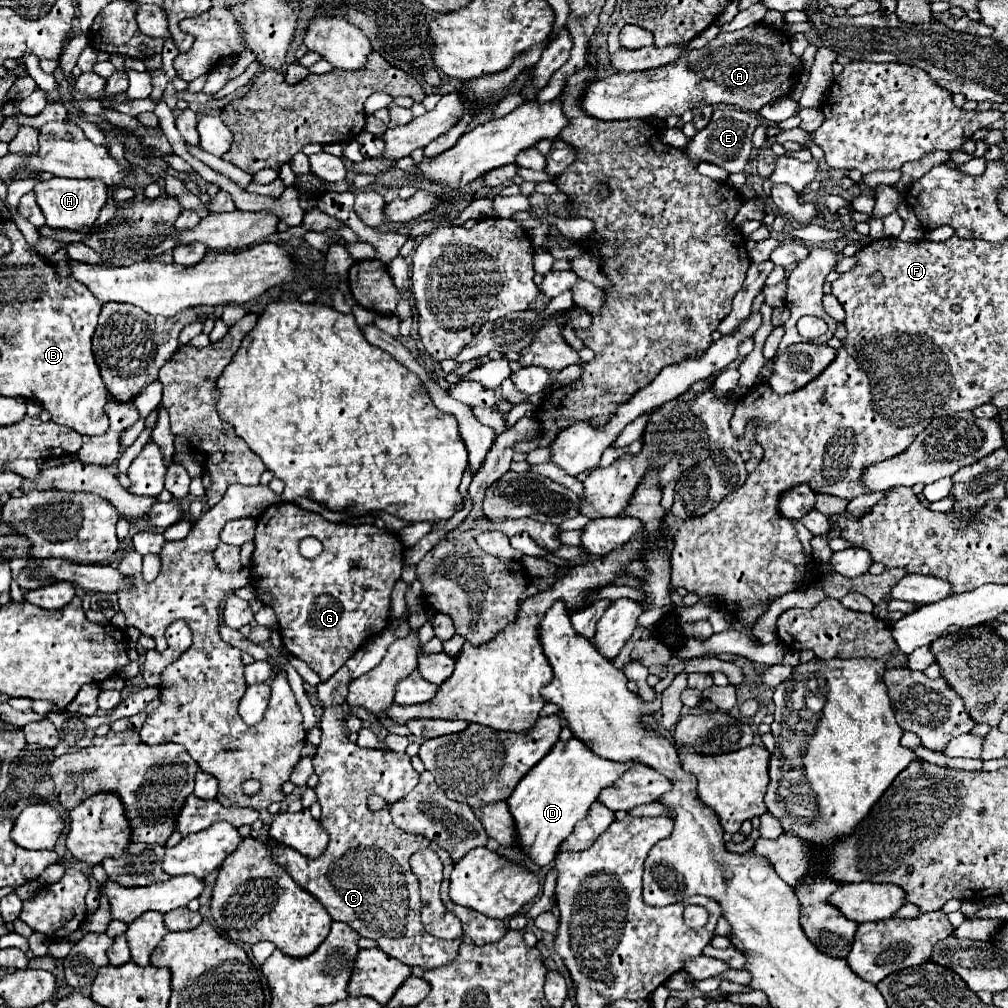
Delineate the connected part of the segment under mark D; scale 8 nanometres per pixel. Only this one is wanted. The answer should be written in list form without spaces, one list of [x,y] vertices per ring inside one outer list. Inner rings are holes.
[[[576,738],[558,742],[552,752],[518,782],[518,786],[506,800],[516,826],[514,844],[518,844],[518,848],[540,868],[548,866],[554,860],[562,840],[566,840],[566,836],[570,836],[570,832],[574,830],[574,824],[586,816],[588,808],[598,798],[598,792],[614,784],[614,780],[618,780],[622,772],[626,772],[626,768],[634,764],[636,762],[618,764],[602,760]]]

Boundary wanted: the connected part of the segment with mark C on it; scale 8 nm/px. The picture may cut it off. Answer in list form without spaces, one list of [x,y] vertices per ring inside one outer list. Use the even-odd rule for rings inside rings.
[[[386,628],[382,636],[376,636],[370,640],[370,644],[354,652],[354,656],[326,684],[318,684],[318,698],[324,706],[324,716],[320,720],[322,742],[312,764],[314,774],[318,776],[314,790],[322,806],[322,826],[330,836],[326,852],[310,860],[298,852],[292,852],[288,846],[278,846],[278,842],[272,842],[268,848],[272,850],[274,862],[284,866],[292,880],[328,910],[332,920],[346,922],[360,936],[376,940],[380,950],[402,964],[430,970],[444,966],[458,956],[458,940],[438,940],[430,936],[422,928],[418,916],[418,880],[414,880],[408,860],[410,854],[432,846],[432,842],[424,836],[408,834],[396,828],[390,808],[370,812],[366,806],[366,798],[370,794],[382,794],[388,806],[402,800],[418,784],[418,772],[410,766],[410,758],[404,752],[360,748],[348,740],[344,730],[348,684],[354,678],[370,672],[382,660],[386,648],[394,640],[396,636]]]

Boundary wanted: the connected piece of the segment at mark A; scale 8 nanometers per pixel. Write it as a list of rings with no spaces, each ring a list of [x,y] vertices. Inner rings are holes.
[[[752,24],[736,32],[720,32],[714,40],[710,40],[700,50],[684,50],[678,60],[652,70],[642,72],[618,72],[610,78],[596,80],[590,84],[582,98],[582,108],[586,114],[598,120],[628,120],[628,118],[668,118],[682,116],[686,110],[692,110],[702,104],[730,104],[740,110],[756,112],[764,104],[770,104],[786,94],[790,94],[800,78],[802,62],[790,52],[790,44],[778,44],[776,28],[764,24]]]

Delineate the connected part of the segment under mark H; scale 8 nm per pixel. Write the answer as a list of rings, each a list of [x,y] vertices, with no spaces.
[[[50,178],[38,182],[34,186],[34,194],[38,198],[38,206],[42,208],[46,216],[48,228],[60,228],[60,230],[76,230],[88,234],[92,226],[98,220],[98,214],[102,206],[108,200],[108,190],[102,188],[96,180],[70,180],[70,178]]]

